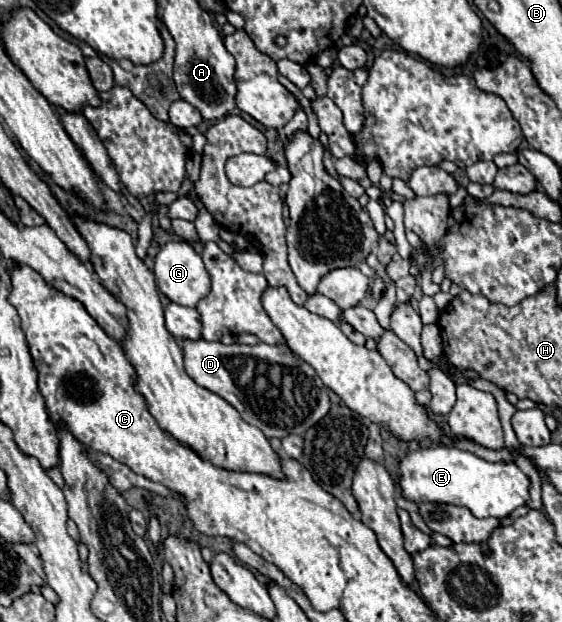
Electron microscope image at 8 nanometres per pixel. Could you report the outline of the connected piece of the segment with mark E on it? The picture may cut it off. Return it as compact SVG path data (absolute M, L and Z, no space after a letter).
M428 447L408 453L400 461L400 485L404 497L422 503L452 503L468 507L476 517L506 517L530 499L530 479L512 463L490 463L456 447Z

